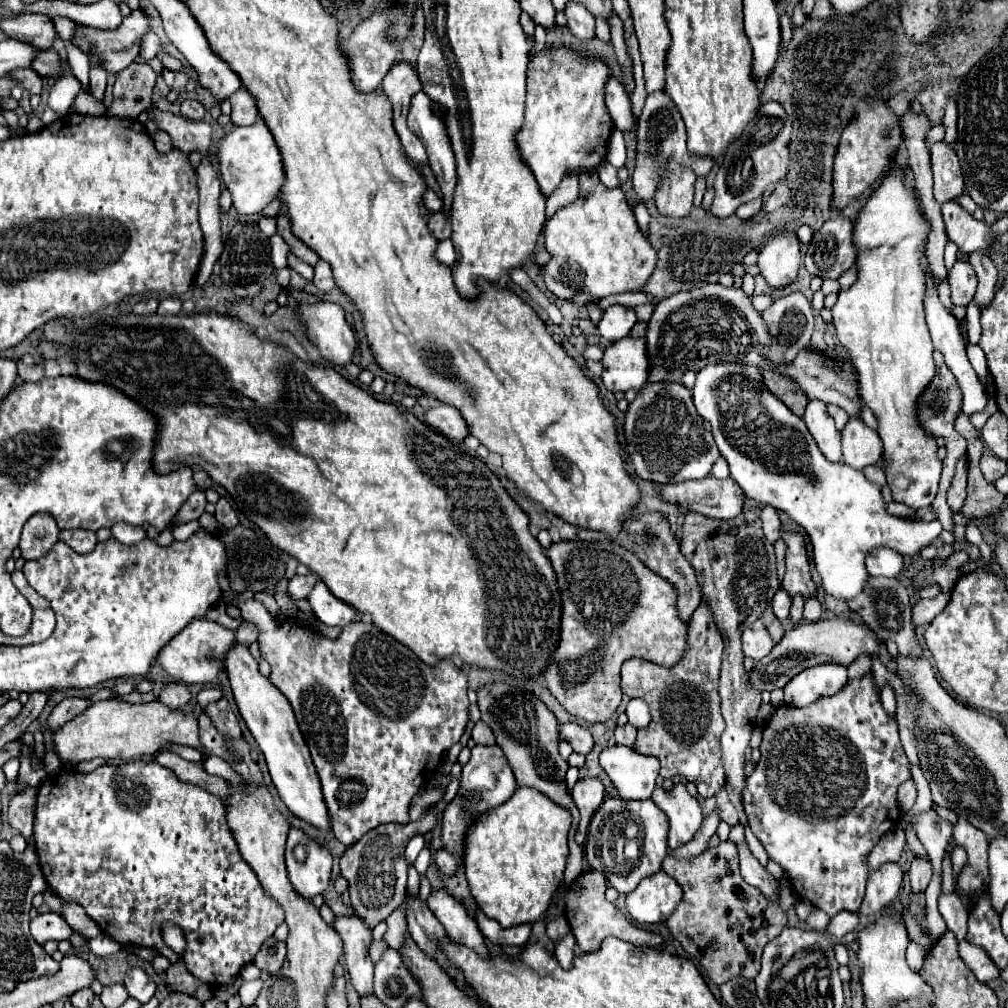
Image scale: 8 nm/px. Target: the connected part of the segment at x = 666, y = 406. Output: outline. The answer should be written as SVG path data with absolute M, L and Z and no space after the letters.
M655 382L639 390L639 396L627 410L625 438L635 474L657 484L677 484L709 476L721 456L713 434L703 428L703 418L699 418L691 402L691 392L679 382Z

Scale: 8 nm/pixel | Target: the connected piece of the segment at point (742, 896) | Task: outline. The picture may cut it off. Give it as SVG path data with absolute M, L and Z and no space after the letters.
M725 840L693 860L675 860L667 856L663 860L663 870L669 876L673 876L683 888L683 902L677 906L677 910L667 920L667 928L681 942L685 952L705 970L705 974L717 986L721 986L723 982L729 982L735 976L753 980L755 974L759 974L759 962L761 962L761 952L765 944L777 938L781 930L787 926L787 914L779 908L779 904L767 900L755 886L749 886L743 880L739 872L737 844L731 840Z

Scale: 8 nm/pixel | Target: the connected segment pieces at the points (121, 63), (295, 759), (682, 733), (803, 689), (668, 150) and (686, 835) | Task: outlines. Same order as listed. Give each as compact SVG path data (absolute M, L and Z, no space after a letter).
M139 8L131 12L131 16L127 16L115 30L77 26L73 44L81 46L81 50L97 50L97 54L103 58L103 66L117 74L131 62L139 60L141 38L151 30L151 16Z
M243 644L233 646L231 654L227 654L227 658L225 658L225 666L227 666L231 690L233 690L237 706L239 706L239 712L267 760L269 774L279 792L279 798L285 802L285 806L289 808L289 812L295 818L311 824L313 828L317 828L323 834L329 834L331 818L327 814L327 804L323 802L321 782L317 778L315 764L311 762L311 754L309 754L305 738L301 736L301 730L297 726L291 704L275 686L271 686L269 678L261 676L259 668L257 668L257 660L253 660L247 646L243 646Z
M701 600L697 610L689 620L689 648L683 654L681 662L673 668L663 668L647 660L627 660L621 668L621 688L627 696L645 700L651 708L651 722L647 728L637 732L637 740L633 750L647 756L657 756L661 762L661 776L673 778L675 772L691 782L691 774L723 774L719 764L719 738L725 730L725 722L721 716L721 702L719 702L719 668L721 668L721 654L723 654L723 638L719 628L715 626L715 616L707 610L707 602Z
M825 662L811 666L785 686L785 702L791 706L809 706L819 698L833 696L847 684L847 666Z
M649 94L643 106L641 116L637 118L637 148L635 148L635 172L633 172L633 190L637 192L637 198L641 202L653 200L659 188L659 178L663 178L663 166L667 166L669 156L679 166L687 166L695 172L697 178L707 178L707 174L713 168L713 160L707 156L695 156L687 150L687 134L681 120L681 114L677 112L675 104L667 98L667 94Z
M683 784L671 788L655 788L651 800L667 814L669 818L669 848L675 850L687 844L695 832L701 828L703 812L699 802L687 792Z

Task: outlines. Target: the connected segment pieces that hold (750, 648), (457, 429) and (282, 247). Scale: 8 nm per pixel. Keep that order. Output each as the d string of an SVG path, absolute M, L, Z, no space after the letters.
M755 620L751 626L745 628L745 632L743 632L745 656L749 656L753 660L761 660L763 656L767 656L771 652L771 648L773 648L773 640L761 620Z
M441 402L429 406L429 410L425 412L425 422L451 442L461 442L469 434L463 416L455 408Z
M273 234L271 236L271 260L273 260L275 268L287 266L287 252L289 252L287 242L283 242L283 238L279 238L279 234Z

